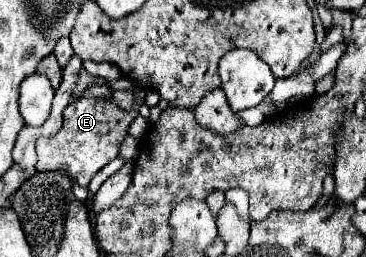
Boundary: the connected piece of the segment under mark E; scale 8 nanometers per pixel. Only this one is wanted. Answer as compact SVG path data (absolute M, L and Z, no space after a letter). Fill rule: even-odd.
M137 96L133 111L128 112L120 109L110 99L82 97L72 101L64 109L64 127L56 135L40 137L36 141L36 153L38 153L36 171L48 173L56 169L66 169L72 181L76 181L80 187L88 187L92 177L112 159L118 157L118 149L128 135L128 125L139 114L141 103L141 99Z

